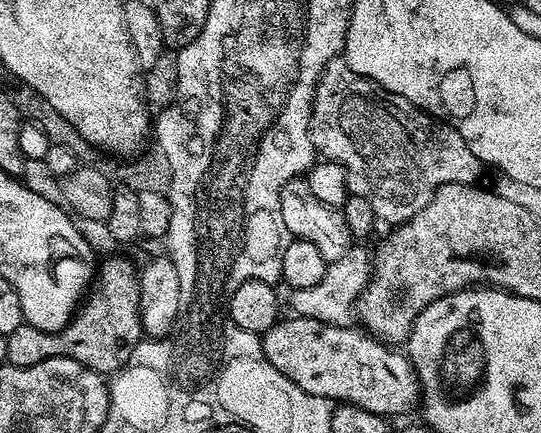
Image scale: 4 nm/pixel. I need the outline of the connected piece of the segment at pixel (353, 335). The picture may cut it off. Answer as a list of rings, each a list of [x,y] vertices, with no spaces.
[[[289,316],[289,319],[278,320],[267,333],[261,338],[261,347],[283,372],[303,392],[311,392],[311,396],[323,396],[332,398],[334,403],[358,406],[367,412],[375,412],[382,416],[389,414],[405,414],[409,409],[416,407],[419,402],[419,387],[417,385],[417,373],[413,371],[408,357],[400,349],[390,348],[364,329],[352,330],[352,325],[332,326],[326,322],[320,322],[314,318],[302,318],[300,316]]]

